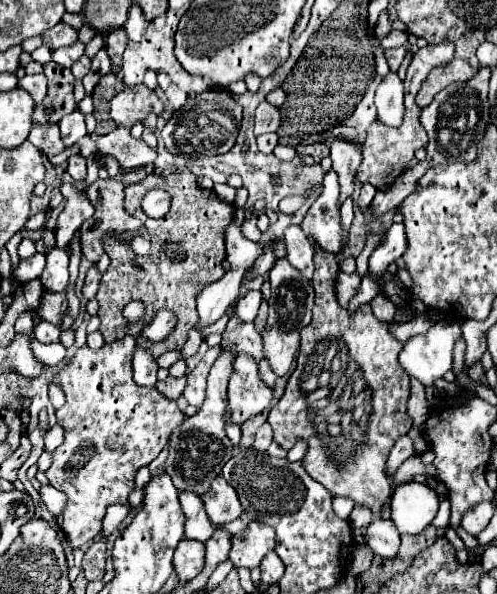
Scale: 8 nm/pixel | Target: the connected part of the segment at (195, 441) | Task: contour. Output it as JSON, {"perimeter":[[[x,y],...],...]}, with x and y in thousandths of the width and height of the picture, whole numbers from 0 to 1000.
{"perimeter":[[[463,582],[447,586],[447,596],[435,603],[419,633],[410,680],[386,704],[374,704],[370,714],[362,714],[342,734],[342,768],[334,774],[330,791],[342,798],[358,825],[386,825],[402,832],[419,828],[431,801],[447,795],[451,781],[471,764],[471,751],[455,734],[455,657],[459,657],[459,640],[471,630],[475,599],[479,593],[471,586]]]}

